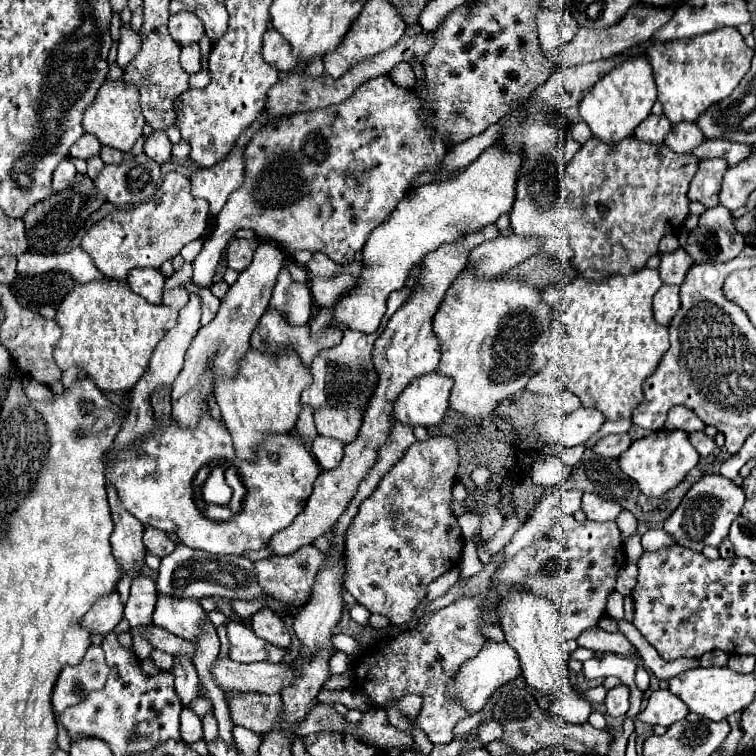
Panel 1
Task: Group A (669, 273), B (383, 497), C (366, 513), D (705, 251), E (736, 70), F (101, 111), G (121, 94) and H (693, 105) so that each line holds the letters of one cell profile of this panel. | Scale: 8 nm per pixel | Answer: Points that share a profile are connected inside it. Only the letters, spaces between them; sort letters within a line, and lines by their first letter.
A
B C
D
E H
F G

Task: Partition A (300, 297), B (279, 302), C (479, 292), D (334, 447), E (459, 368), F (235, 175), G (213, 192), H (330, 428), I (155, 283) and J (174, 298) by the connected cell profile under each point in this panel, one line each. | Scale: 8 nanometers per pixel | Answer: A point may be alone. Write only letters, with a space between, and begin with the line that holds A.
A B
C E
D
F G
H
I
J

